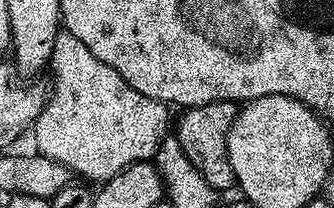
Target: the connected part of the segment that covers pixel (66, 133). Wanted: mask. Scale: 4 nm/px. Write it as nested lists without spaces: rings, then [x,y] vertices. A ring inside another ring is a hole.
[[[65,29],[55,37],[49,64],[51,73],[54,73],[54,83],[52,89],[50,85],[48,102],[32,128],[36,143],[34,147],[41,156],[54,159],[73,174],[82,175],[86,177],[85,180],[96,181],[95,183],[108,181],[134,162],[149,162],[155,158],[159,145],[170,133],[169,106],[135,91],[118,71],[91,54],[80,39],[70,35]]]

